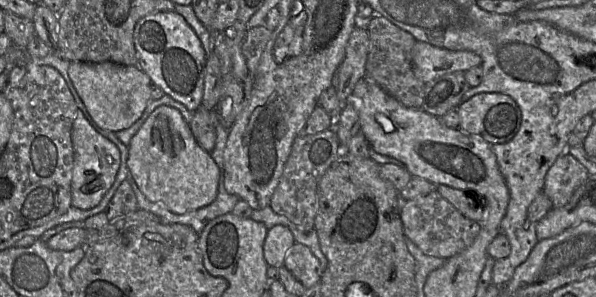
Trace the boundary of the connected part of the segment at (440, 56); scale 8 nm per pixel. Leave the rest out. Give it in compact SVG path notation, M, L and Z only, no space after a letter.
M416 41L412 49L414 75L424 83L448 73L466 72L481 62L481 57L472 51L452 51L421 41Z

